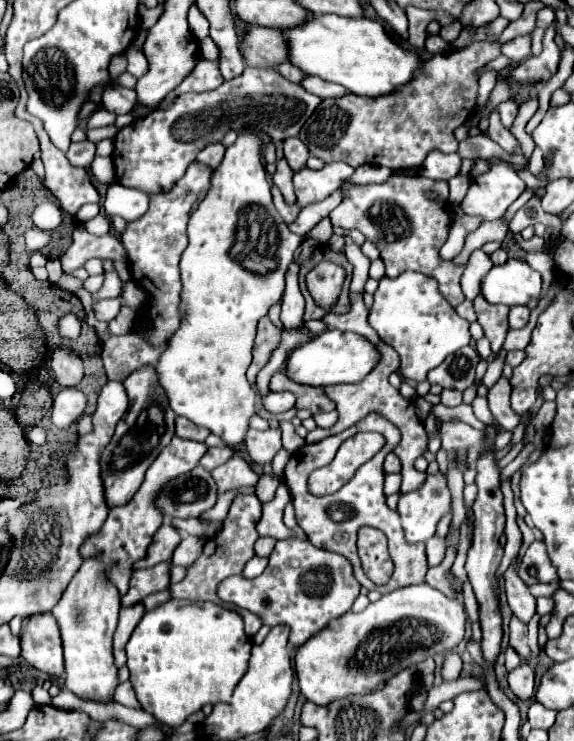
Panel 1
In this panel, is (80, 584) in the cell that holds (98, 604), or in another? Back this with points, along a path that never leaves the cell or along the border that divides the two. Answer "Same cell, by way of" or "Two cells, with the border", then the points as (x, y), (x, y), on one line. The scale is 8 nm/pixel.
Same cell, by way of (90, 591)

